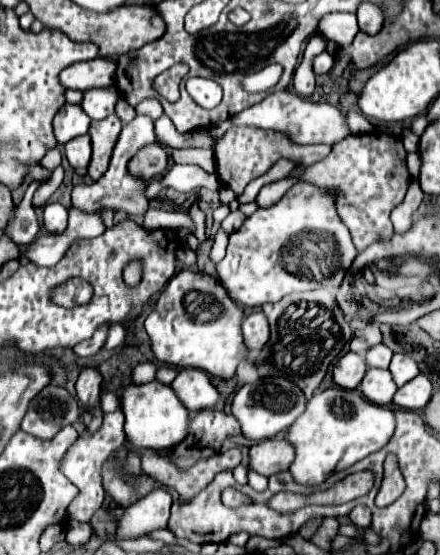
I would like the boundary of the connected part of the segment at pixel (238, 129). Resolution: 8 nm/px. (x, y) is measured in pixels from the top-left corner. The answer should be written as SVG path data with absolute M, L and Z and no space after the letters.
M234 126L230 128L222 138L218 138L214 146L214 158L216 158L216 176L222 186L228 186L234 190L234 194L242 194L248 182L254 178L266 174L280 158L292 160L298 166L310 166L314 162L320 162L330 154L330 146L326 144L310 144L302 146L290 140L284 132L276 130L260 130L260 128L250 128L250 126Z

